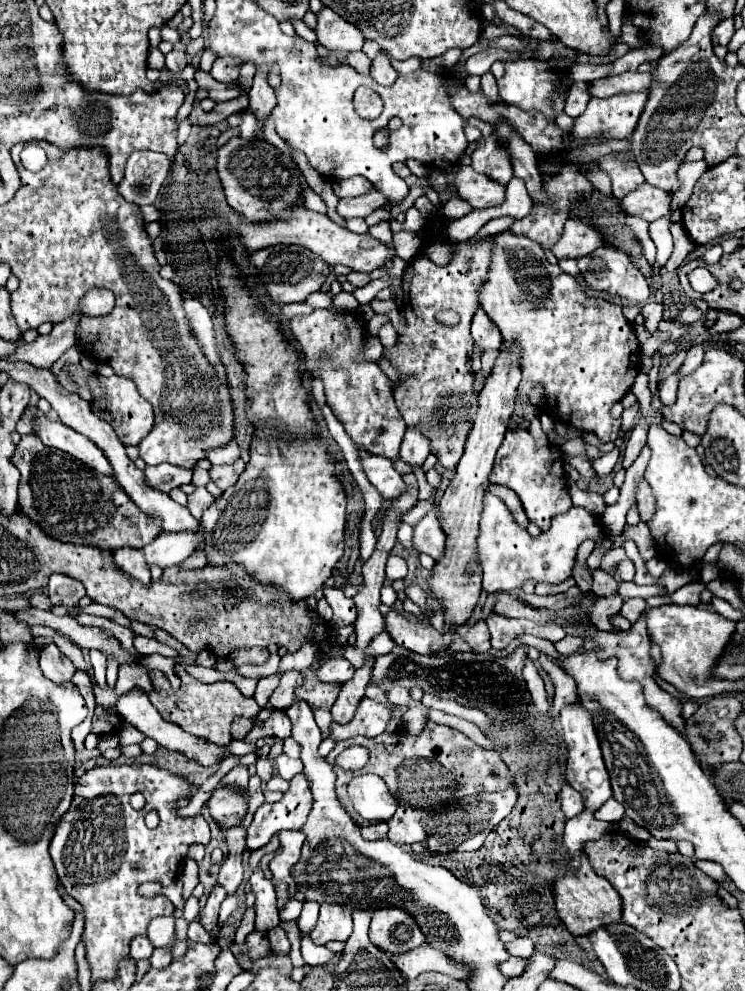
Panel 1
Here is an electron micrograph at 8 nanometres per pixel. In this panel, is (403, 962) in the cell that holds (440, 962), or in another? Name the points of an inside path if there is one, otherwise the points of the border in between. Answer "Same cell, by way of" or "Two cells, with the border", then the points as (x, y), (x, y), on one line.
Same cell, by way of (422, 961)

